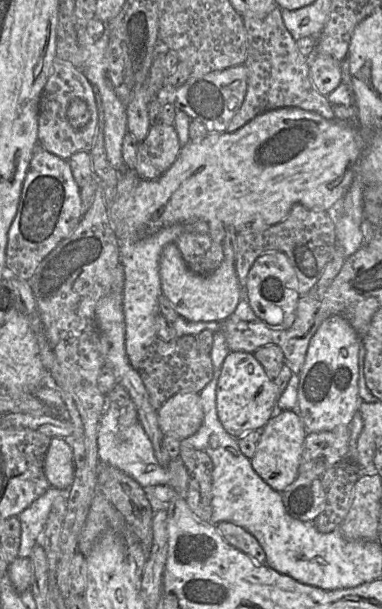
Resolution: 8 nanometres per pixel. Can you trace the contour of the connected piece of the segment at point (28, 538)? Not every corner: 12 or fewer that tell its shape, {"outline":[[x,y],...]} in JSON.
{"outline":[[49,489],[19,515],[20,558],[30,557],[54,501],[69,489]]}

